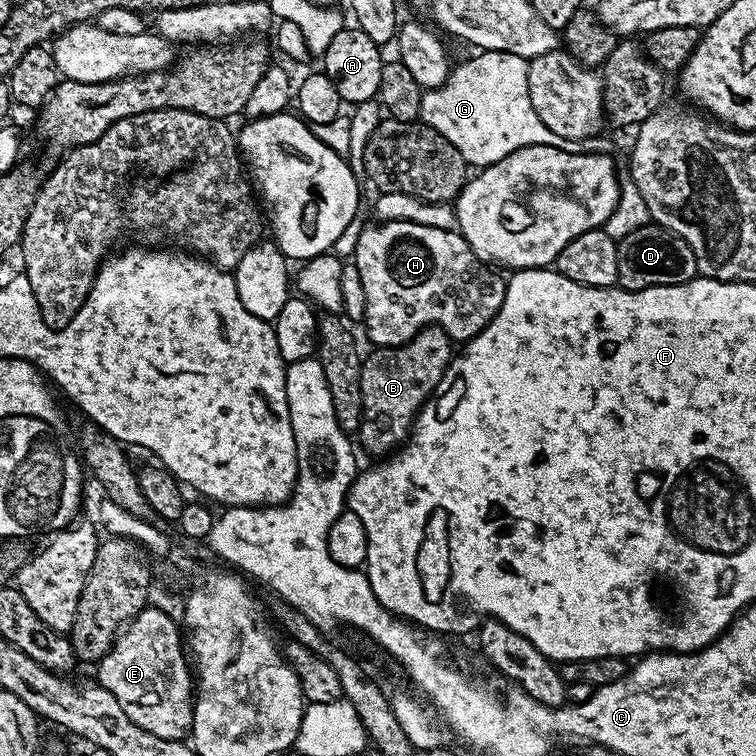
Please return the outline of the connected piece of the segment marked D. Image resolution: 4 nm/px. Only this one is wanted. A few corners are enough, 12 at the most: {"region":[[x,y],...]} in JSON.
{"region":[[649,222],[616,241],[628,292],[697,279],[694,250]]}

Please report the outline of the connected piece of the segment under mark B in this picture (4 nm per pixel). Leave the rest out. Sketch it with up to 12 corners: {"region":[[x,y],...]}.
{"region":[[439,326],[362,366],[358,439],[387,458],[454,355]]}

